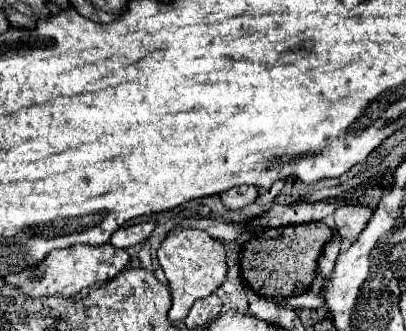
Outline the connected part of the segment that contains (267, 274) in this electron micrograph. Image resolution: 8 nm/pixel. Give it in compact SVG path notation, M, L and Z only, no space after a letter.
M309 222L309 224L291 224L283 228L267 228L257 232L247 244L241 246L241 278L245 286L265 298L277 296L297 296L311 286L315 278L317 258L321 248L327 240L331 240L333 230L323 222Z

